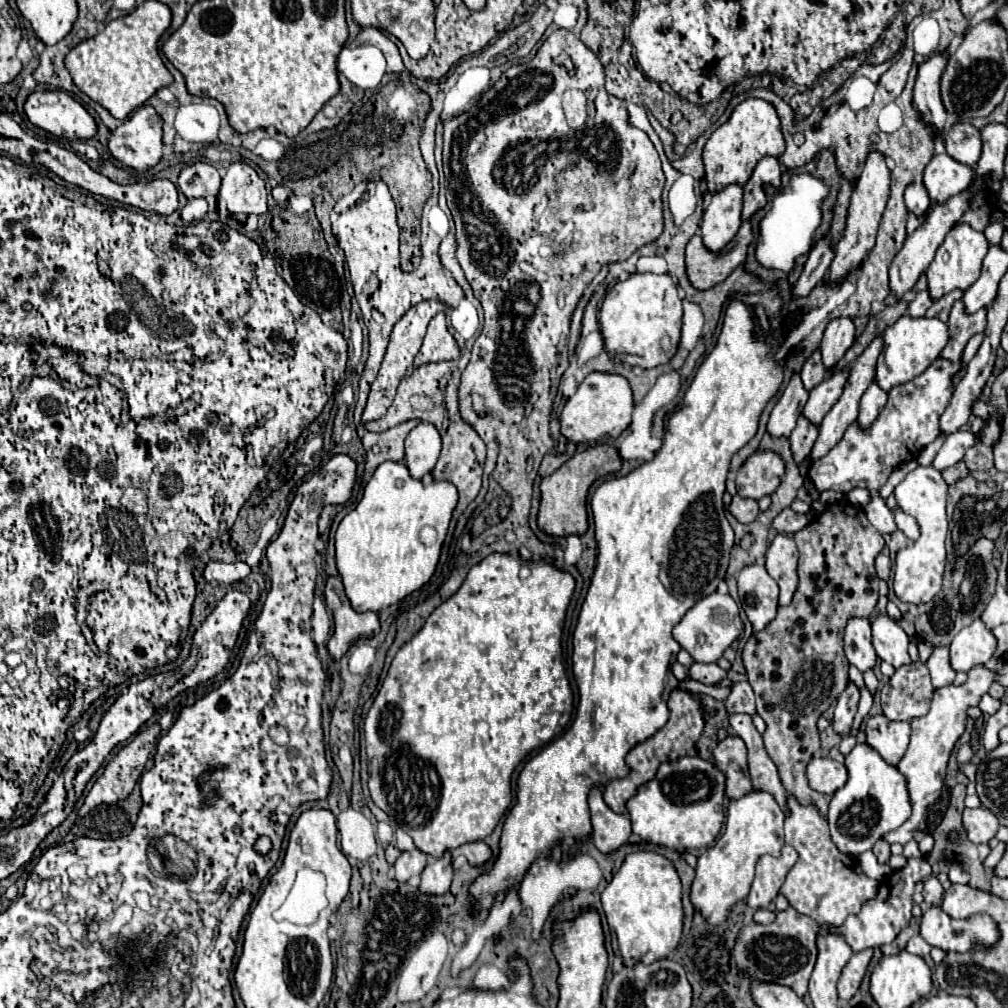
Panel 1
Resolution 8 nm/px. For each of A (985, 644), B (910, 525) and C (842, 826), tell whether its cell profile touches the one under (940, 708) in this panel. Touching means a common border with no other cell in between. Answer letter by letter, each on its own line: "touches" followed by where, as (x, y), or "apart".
A: touches (974, 666)
B: apart
C: touches (909, 802)

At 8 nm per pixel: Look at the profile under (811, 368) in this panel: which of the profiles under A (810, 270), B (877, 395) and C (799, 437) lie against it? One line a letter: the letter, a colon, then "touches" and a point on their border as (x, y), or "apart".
A: apart
B: apart
C: apart

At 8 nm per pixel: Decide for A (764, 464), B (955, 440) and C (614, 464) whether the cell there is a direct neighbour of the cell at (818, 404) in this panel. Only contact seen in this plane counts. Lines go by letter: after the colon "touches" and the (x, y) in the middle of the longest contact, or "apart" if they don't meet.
A: apart
B: apart
C: apart

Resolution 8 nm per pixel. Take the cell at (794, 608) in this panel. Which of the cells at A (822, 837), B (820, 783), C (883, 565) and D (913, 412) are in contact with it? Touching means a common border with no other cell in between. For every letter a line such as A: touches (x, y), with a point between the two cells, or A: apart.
A: touches (807, 803)
B: touches (810, 784)
C: touches (875, 567)
D: touches (871, 524)

